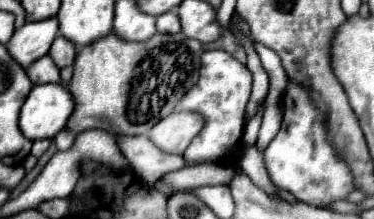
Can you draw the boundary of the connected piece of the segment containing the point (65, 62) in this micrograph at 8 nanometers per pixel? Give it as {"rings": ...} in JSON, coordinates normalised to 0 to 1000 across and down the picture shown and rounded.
{"rings":[[[152,169],[142,187],[142,205],[136,205],[131,251],[142,260],[147,297],[163,315],[163,306],[195,297],[201,251],[206,251],[206,224],[195,224],[195,205],[184,205],[184,187],[174,187],[174,169]]]}

